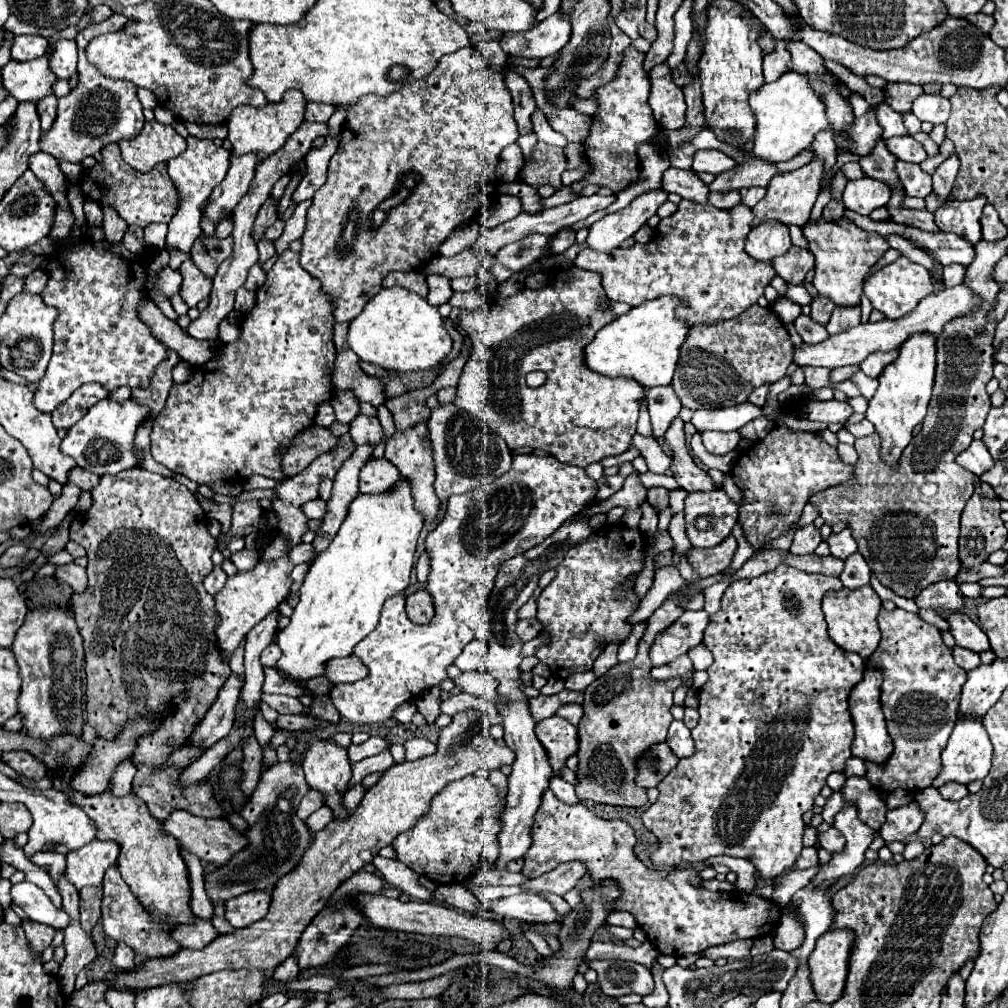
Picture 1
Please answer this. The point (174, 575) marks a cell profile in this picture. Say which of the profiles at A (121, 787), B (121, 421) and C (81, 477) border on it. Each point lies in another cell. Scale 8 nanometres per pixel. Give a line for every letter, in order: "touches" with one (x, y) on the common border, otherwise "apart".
A: touches (135, 774)
B: touches (119, 471)
C: touches (96, 485)

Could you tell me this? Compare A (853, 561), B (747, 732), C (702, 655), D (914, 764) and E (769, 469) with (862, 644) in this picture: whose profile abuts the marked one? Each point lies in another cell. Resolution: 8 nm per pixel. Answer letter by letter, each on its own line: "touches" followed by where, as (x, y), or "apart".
A: touches (857, 588)
B: touches (827, 630)
C: apart
D: touches (879, 631)
E: apart

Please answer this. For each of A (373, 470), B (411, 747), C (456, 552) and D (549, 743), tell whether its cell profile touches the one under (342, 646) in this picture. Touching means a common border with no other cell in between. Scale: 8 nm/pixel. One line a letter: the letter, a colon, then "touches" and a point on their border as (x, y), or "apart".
A: touches (382, 492)
B: apart
C: touches (377, 622)
D: apart

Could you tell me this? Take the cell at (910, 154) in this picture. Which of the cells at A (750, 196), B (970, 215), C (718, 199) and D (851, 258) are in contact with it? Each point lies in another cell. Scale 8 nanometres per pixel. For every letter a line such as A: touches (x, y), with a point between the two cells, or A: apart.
A: apart
B: apart
C: apart
D: apart

